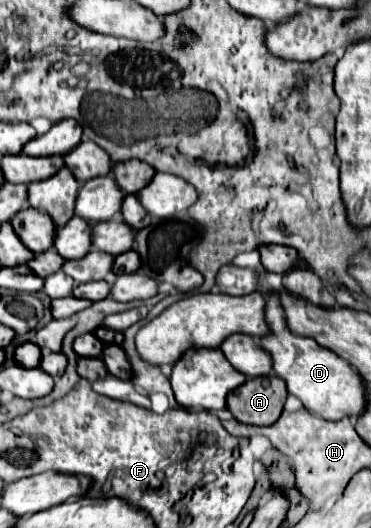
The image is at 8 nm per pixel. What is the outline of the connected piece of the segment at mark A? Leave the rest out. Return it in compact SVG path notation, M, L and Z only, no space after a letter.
M252 377L228 395L228 409L242 423L272 425L282 413L286 395L286 383L280 377Z

